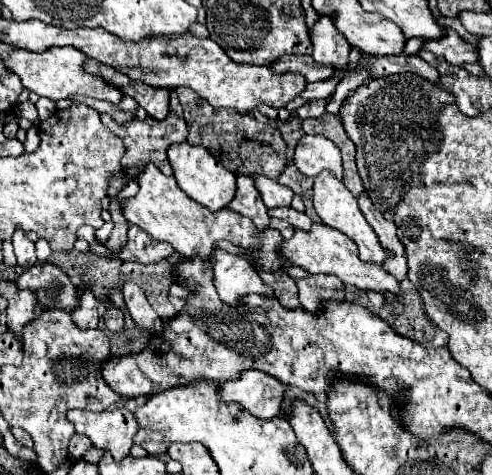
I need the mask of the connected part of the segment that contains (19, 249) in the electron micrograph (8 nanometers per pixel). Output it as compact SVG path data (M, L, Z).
M15 231L13 237L13 249L15 249L15 255L17 255L17 265L21 267L33 267L37 263L37 257L35 257L35 243L31 243L23 231Z

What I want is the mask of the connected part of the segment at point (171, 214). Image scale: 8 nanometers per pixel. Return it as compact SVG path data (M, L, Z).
M153 163L145 167L143 173L139 173L137 177L139 181L139 193L131 199L125 201L123 205L123 215L129 223L141 227L143 231L147 231L153 239L157 241L165 241L171 243L173 249L185 257L185 259L193 259L195 255L203 261L207 261L213 251L217 241L229 241L235 247L243 249L245 257L249 257L249 261L253 263L253 267L257 271L267 271L267 273L275 273L275 271L287 271L287 267L291 265L283 255L281 255L281 243L283 237L277 229L257 229L247 217L231 211L231 209L223 209L223 211L209 211L207 207L195 203L191 197L185 195L185 191L181 191L181 187L177 185L177 181L173 177L163 175Z

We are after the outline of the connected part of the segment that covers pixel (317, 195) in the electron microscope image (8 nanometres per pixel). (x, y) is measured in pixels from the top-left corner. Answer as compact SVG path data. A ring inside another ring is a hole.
M323 171L323 173L319 173L319 175L315 177L315 185L313 185L313 205L315 205L317 215L321 217L321 221L323 221L327 227L339 229L339 231L345 233L351 241L357 243L357 247L359 247L359 259L363 259L365 263L383 265L389 257L393 257L391 251L383 249L383 245L381 245L379 239L377 239L377 233L375 233L375 231L371 229L371 225L363 219L355 195L353 195L339 179L335 179L335 175L331 175L329 171Z

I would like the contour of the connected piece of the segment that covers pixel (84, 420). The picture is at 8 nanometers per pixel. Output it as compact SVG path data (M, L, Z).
M125 407L103 413L73 409L67 413L67 419L75 425L79 435L89 437L95 447L109 451L113 459L123 459L129 455L137 433L137 423L133 413Z

